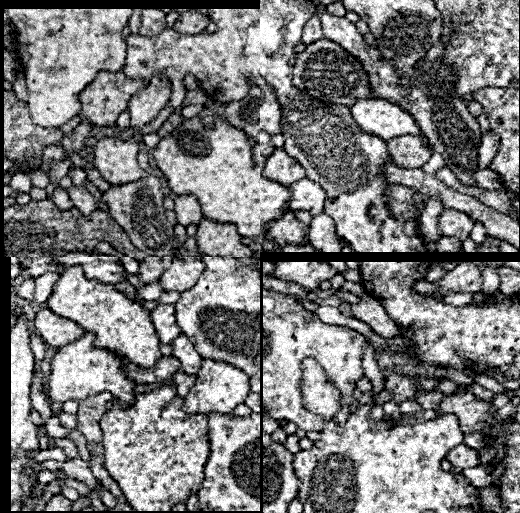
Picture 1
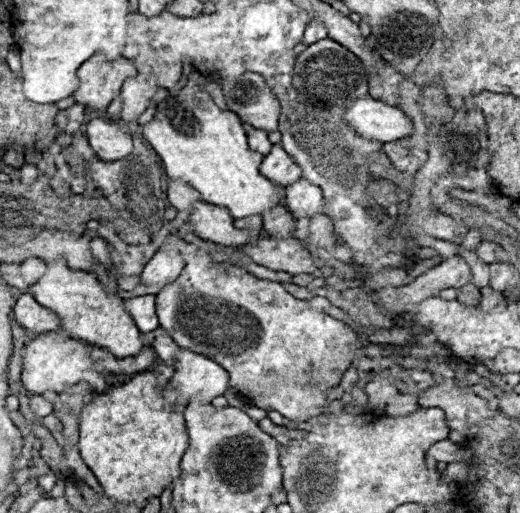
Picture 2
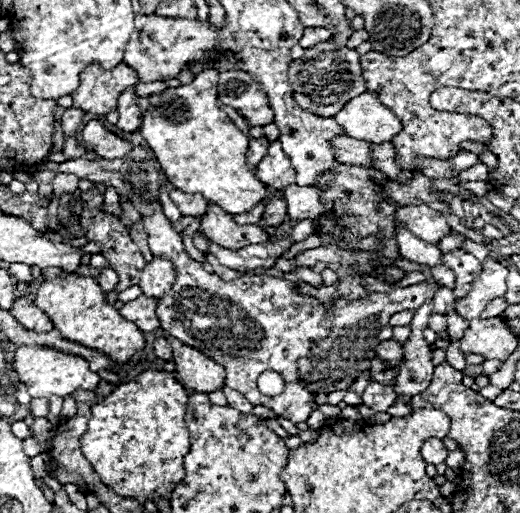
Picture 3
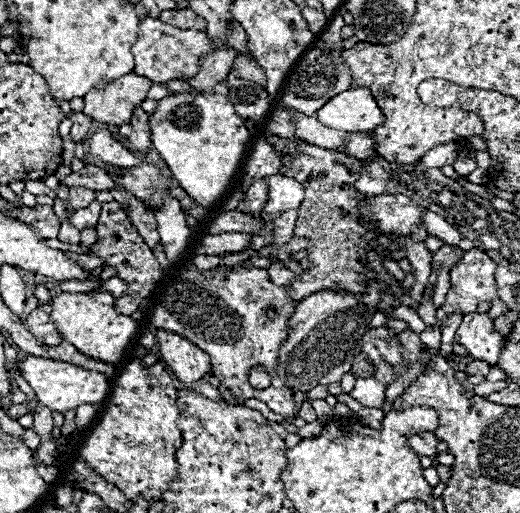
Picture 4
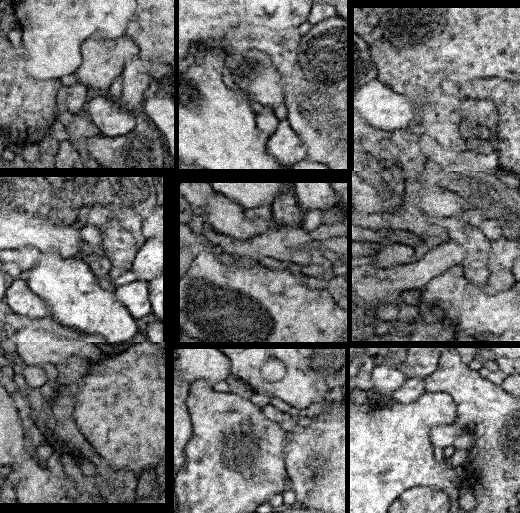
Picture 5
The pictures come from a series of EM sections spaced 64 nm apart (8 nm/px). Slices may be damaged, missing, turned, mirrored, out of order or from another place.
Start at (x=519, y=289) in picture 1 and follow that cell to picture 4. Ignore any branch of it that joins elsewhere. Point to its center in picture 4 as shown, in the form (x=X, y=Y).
(x=473, y=280)

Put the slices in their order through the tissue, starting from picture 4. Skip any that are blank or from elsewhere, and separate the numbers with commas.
4, 3, 5, 2, 1

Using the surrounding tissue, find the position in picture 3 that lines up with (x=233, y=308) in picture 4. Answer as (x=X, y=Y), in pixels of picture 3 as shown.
(x=251, y=320)

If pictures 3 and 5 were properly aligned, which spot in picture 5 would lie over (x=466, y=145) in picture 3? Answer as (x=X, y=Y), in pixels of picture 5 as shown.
(x=476, y=132)

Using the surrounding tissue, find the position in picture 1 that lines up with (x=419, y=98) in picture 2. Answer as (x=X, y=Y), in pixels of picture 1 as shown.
(x=418, y=95)

